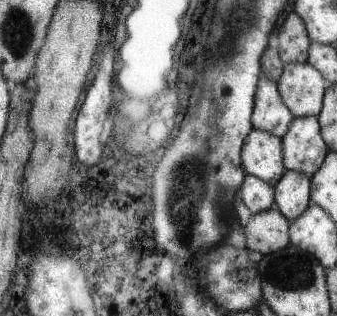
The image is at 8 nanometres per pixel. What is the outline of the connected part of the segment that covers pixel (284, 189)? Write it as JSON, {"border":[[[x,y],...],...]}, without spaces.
{"border":[[[285,170],[277,187],[275,207],[293,222],[309,209],[312,203],[313,183],[306,173]]]}

